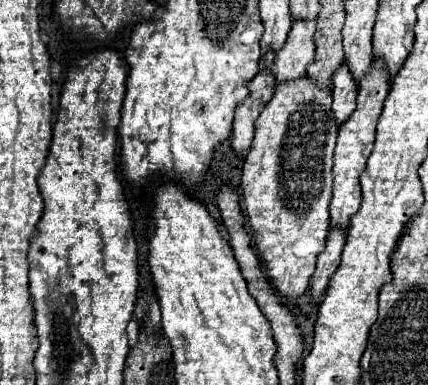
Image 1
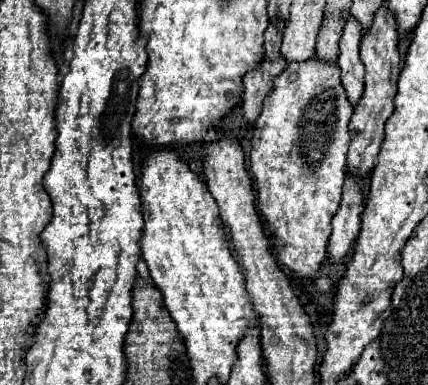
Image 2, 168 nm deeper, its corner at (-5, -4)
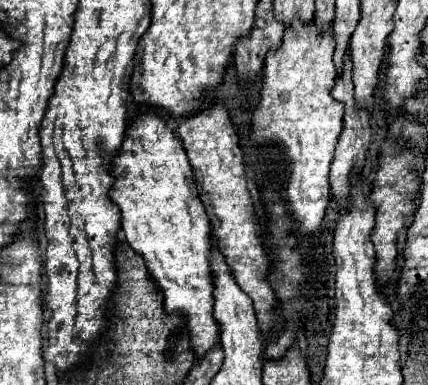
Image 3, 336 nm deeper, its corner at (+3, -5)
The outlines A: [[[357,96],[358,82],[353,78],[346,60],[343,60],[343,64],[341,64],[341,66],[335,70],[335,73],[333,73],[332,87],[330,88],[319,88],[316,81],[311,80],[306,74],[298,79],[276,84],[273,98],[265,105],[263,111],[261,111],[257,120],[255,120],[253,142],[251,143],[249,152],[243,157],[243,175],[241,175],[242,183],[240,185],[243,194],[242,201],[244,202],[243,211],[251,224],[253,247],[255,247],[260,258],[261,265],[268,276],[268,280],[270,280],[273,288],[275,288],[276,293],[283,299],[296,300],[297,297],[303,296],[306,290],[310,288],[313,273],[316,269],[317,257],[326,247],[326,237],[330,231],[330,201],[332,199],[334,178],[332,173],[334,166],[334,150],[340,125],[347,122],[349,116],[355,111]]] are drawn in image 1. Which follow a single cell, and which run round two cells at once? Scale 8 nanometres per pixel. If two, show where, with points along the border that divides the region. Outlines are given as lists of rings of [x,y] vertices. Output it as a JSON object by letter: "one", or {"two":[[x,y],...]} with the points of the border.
{"A":{"two":[[330,88],[332,96],[331,112],[339,126]]}}

